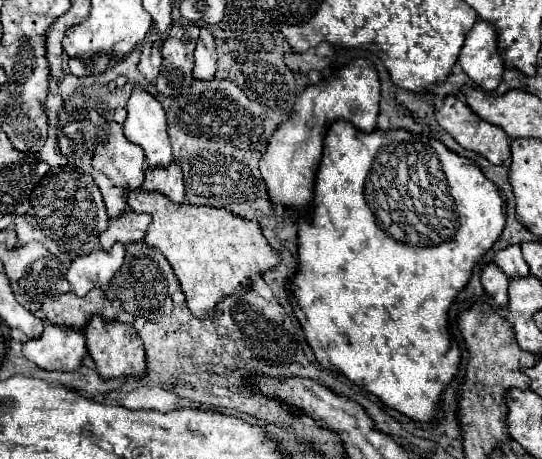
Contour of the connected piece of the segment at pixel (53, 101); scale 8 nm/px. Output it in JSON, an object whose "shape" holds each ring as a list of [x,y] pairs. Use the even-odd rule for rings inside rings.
{"shape":[[[48,93],[48,99],[46,99],[46,103],[44,103],[44,109],[46,109],[46,113],[48,113],[48,119],[52,121],[52,119],[58,117],[58,113],[62,111],[62,99],[56,97],[54,93]]]}

